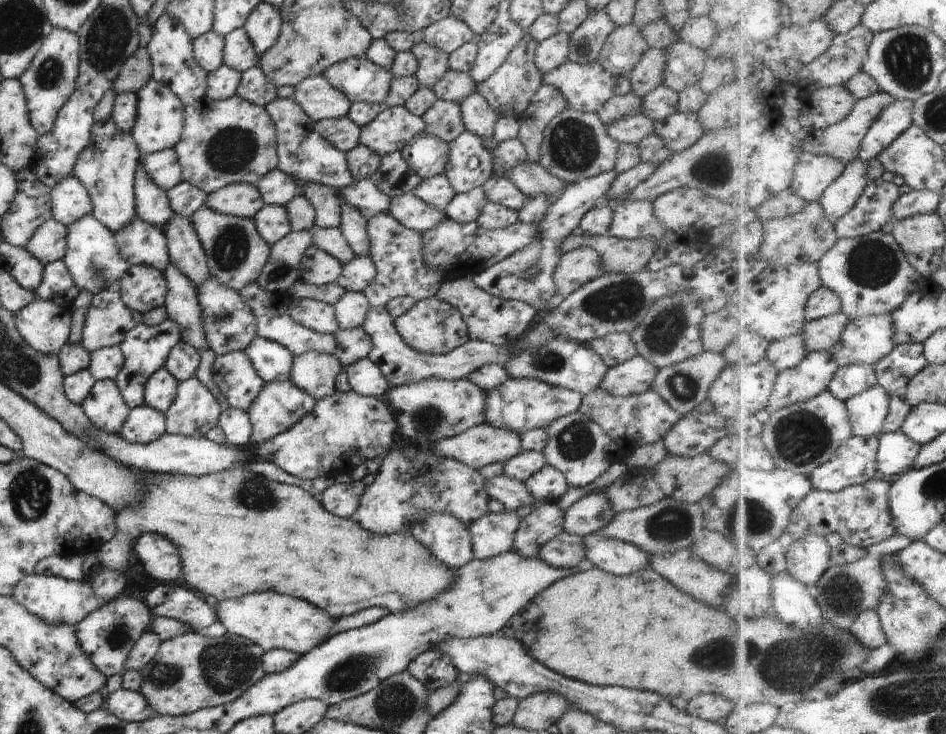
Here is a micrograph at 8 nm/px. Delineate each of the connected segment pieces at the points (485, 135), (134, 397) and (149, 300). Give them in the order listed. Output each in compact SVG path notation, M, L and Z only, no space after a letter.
M476 92L461 102L461 113L465 130L481 139L492 139L498 120L496 111L486 99Z
M166 319L162 324L155 327L148 326L144 323L138 323L132 330L125 334L125 339L119 344L123 352L124 362L115 383L119 388L124 402L133 409L145 404L144 387L148 379L164 366L168 353L181 341L180 327L170 319Z
M130 265L121 278L117 291L122 302L131 310L144 314L162 307L167 293L164 273L146 265Z

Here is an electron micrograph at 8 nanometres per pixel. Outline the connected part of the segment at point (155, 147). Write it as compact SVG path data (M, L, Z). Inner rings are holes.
M150 79L138 92L137 117L132 128L134 142L140 154L152 154L164 149L172 149L181 137L183 126L183 102L164 84Z

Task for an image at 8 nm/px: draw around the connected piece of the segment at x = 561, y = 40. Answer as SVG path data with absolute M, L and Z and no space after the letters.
M558 32L554 36L537 43L535 63L542 74L552 72L569 60L569 35Z

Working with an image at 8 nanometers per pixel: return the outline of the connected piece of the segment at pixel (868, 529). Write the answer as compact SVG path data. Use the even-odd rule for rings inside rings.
M881 476L838 492L814 490L794 511L788 530L778 539L778 542L759 552L757 555L759 565L773 577L785 573L788 571L787 554L790 545L809 534L824 535L828 538L832 533L840 533L846 544L860 546L860 548L868 548L892 538L898 532L890 504L891 490L890 480Z

